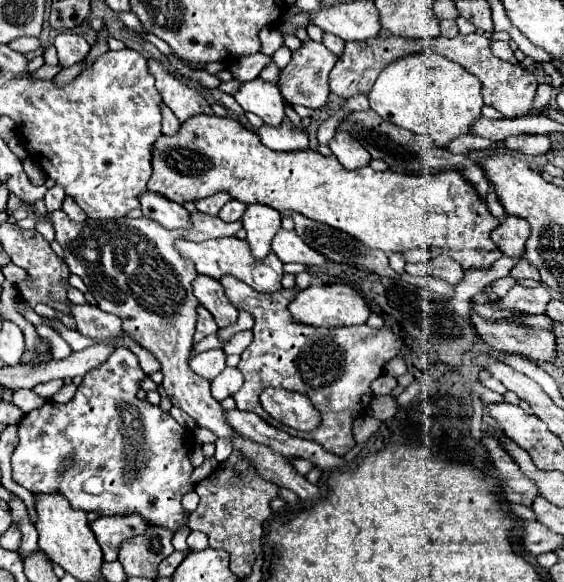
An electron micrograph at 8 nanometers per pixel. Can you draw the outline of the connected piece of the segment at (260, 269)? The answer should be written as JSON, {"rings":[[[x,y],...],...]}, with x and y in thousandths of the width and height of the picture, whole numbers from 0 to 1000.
{"rings":[[[422,407],[369,411],[369,414],[358,414],[358,418],[340,418],[340,414],[330,414],[330,411],[316,411],[312,424],[330,445],[344,448],[348,466],[358,469],[358,473],[372,473],[379,479],[390,479],[394,473],[415,473],[426,483],[440,486],[447,497],[472,500],[472,503],[496,500],[496,493],[500,493],[496,479],[504,473],[504,466],[500,466],[504,452],[489,442],[489,435],[475,435],[475,442],[468,442],[465,448],[454,448],[447,442],[443,428],[440,428],[440,414],[429,414]]]}

